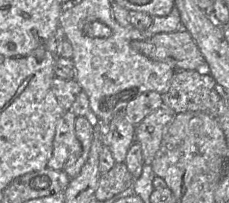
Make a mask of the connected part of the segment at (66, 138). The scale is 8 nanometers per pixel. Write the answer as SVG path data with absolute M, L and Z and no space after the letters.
M65 111L58 121L53 141L53 152L47 167L63 170L70 157L78 157L82 145L75 133L76 115L72 111Z

